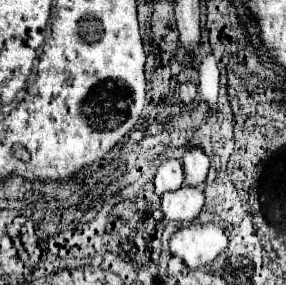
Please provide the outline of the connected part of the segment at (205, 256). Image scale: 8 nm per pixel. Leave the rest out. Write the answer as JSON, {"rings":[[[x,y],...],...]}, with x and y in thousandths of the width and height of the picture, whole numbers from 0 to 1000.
{"rings":[[[671,779],[615,807],[594,835],[594,884],[629,898],[657,940],[734,926],[797,863],[797,835],[762,786]]]}

